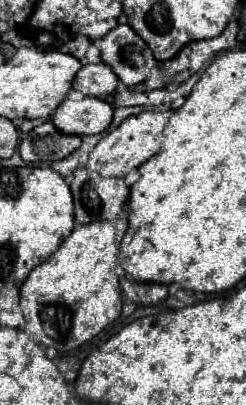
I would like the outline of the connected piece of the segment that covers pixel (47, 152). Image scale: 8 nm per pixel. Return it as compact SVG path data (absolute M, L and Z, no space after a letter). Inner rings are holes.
M44 123L26 133L20 141L20 155L26 163L54 163L80 147L78 135L58 131L52 123Z

